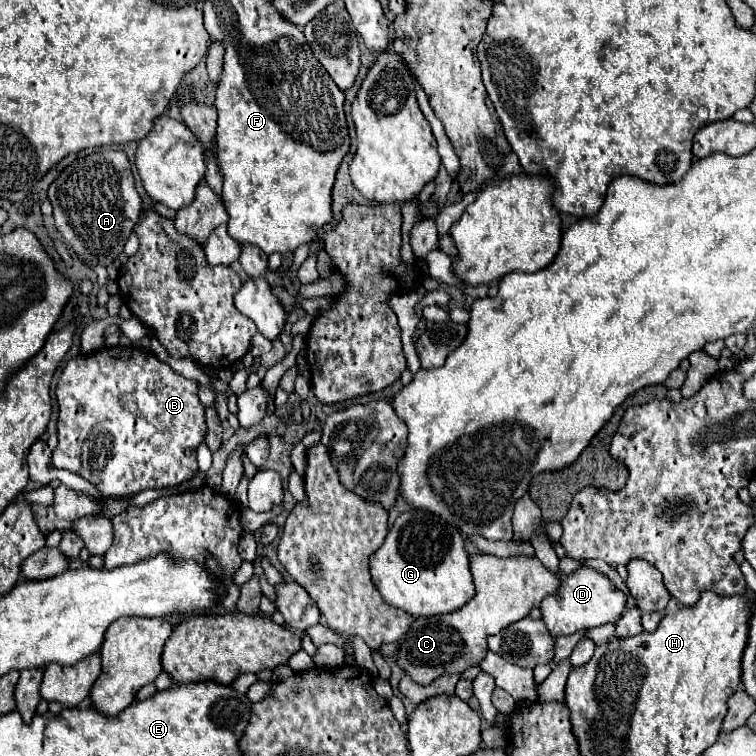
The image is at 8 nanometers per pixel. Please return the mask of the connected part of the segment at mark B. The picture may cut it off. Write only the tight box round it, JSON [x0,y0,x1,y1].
[52,346,206,498]

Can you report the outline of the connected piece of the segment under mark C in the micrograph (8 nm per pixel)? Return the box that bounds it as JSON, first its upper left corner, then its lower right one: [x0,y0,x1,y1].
[398,554,560,686]

